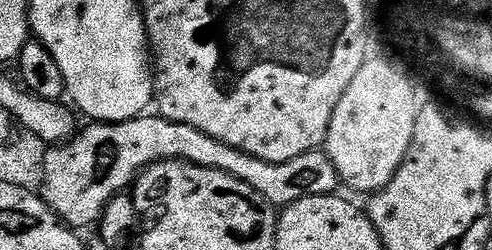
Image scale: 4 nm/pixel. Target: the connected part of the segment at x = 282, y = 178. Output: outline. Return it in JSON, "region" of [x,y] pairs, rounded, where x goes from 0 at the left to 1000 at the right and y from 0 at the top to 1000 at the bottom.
{"region":[[[321,460],[179,504],[179,516],[163,512],[144,560],[102,584],[87,672],[83,784],[89,812],[130,900],[154,924],[171,924],[185,896],[187,912],[207,872],[222,808],[244,784],[248,756],[264,760],[276,708],[319,644],[382,644],[447,676],[514,748],[522,780],[561,828],[581,828],[630,788],[675,784],[693,740],[685,668],[677,668],[657,604],[622,612],[579,652],[547,652],[400,524],[400,508],[376,508],[376,492],[352,492]]]}

